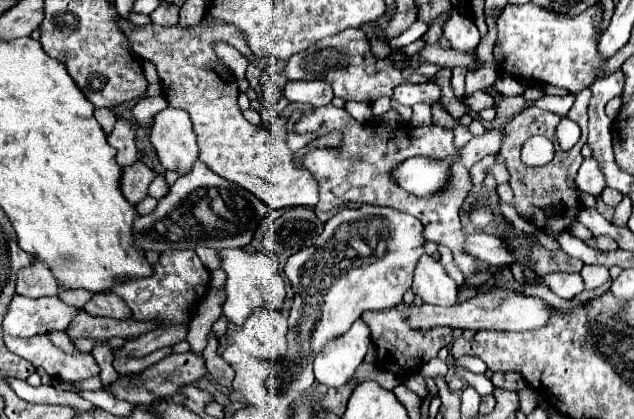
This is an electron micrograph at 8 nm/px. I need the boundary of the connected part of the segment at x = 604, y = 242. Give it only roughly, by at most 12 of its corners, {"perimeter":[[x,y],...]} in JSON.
{"perimeter":[[599,236],[585,241],[587,245],[601,251],[613,251],[617,242]]}

